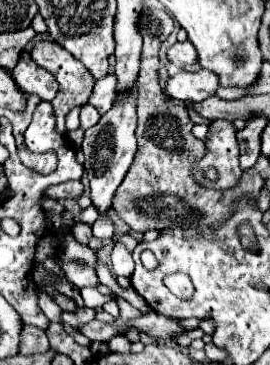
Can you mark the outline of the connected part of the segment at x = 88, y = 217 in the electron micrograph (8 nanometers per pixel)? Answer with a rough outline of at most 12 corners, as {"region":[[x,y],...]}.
{"region":[[91,204],[79,216],[73,218],[73,224],[82,222],[92,227],[98,211]]}

